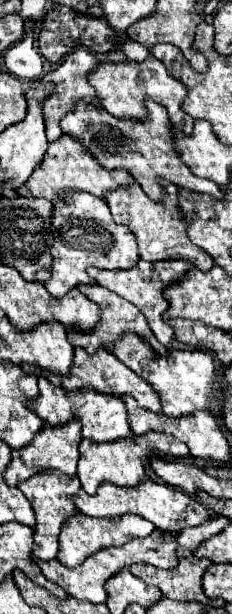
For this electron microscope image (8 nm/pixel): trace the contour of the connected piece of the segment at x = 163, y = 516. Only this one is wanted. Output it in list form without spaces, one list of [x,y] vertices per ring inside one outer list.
[[[148,477],[138,487],[132,487],[132,489],[120,489],[116,485],[102,483],[94,497],[80,491],[74,497],[74,503],[80,509],[80,513],[84,513],[88,517],[116,519],[116,517],[122,517],[122,515],[140,515],[140,517],[152,521],[158,529],[172,531],[172,533],[176,533],[184,527],[198,527],[198,525],[202,525],[210,519],[208,509],[202,503],[198,503],[194,497],[190,497],[190,495],[186,495],[186,493],[166,485],[166,483],[156,483]]]

